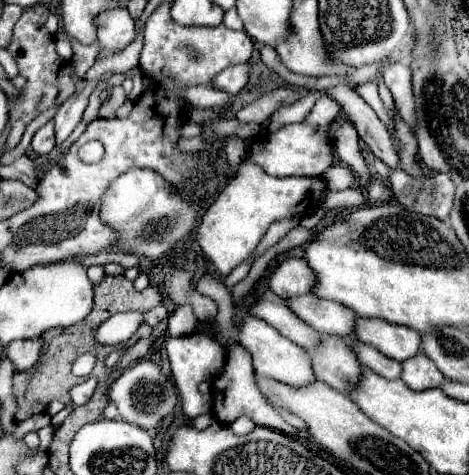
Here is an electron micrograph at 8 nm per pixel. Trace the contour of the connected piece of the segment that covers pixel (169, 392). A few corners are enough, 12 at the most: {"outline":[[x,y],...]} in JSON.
{"outline":[[144,360],[108,388],[122,420],[156,428],[176,406],[176,386]]}

